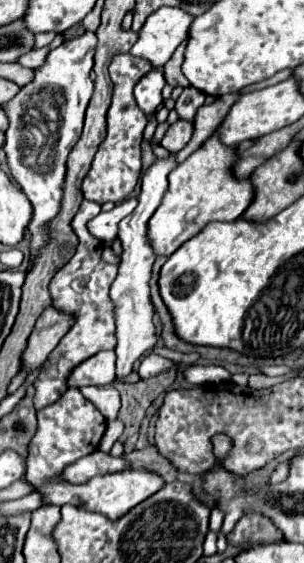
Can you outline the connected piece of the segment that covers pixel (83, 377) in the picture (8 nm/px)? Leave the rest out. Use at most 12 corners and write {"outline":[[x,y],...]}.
{"outline":[[100,351],[72,371],[68,385],[104,387],[116,377],[114,351]]}

